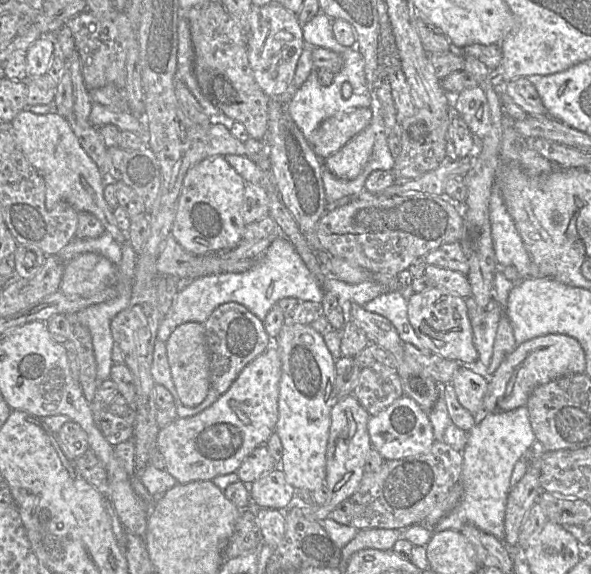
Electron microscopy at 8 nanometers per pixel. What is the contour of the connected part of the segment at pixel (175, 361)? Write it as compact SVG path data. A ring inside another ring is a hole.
M185 322L171 333L166 341L171 375L181 404L186 407L199 405L207 396L210 385L210 356L204 325L199 322Z

